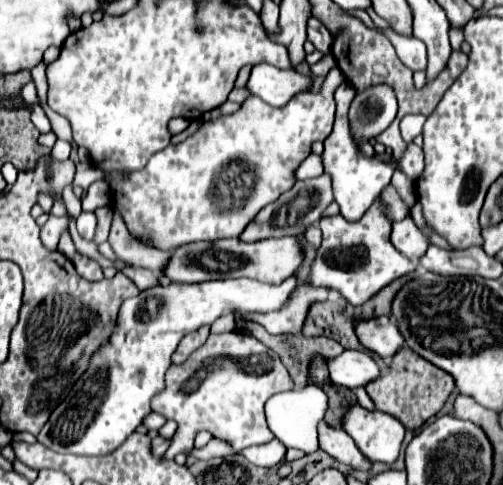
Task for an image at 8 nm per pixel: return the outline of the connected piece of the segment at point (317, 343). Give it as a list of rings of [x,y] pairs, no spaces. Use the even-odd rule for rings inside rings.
[[[236,314],[236,328],[248,332],[250,336],[258,338],[262,344],[278,352],[294,380],[296,388],[302,388],[308,384],[310,376],[310,362],[316,356],[322,356],[324,360],[334,360],[344,352],[344,348],[332,340],[332,338],[306,338],[306,336],[292,336],[292,334],[282,334],[282,336],[270,336],[260,324],[254,322],[244,322]]]

